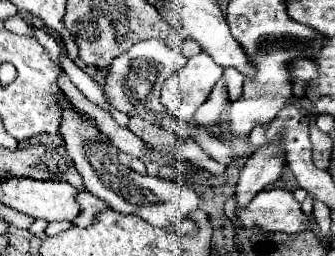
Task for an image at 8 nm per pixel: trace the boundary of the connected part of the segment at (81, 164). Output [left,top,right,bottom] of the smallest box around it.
[59,113,199,227]

